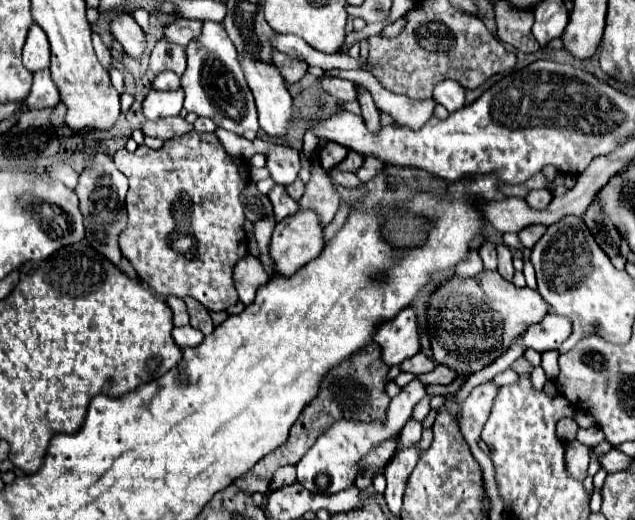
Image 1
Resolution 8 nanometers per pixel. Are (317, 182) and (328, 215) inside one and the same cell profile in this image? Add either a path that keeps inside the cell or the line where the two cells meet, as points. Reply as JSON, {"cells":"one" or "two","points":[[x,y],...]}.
{"cells":"one","points":[[329,197]]}

